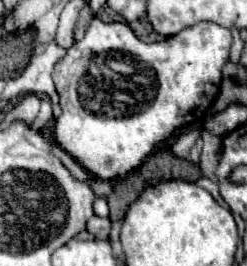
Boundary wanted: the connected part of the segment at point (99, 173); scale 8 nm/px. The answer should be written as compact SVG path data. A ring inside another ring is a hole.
M93 18L85 38L67 50L53 72L63 108L63 114L55 124L59 146L101 180L125 178L127 172L141 166L141 162L177 128L197 120L197 104L199 118L209 112L219 92L221 70L229 58L229 48L231 32L215 22L199 22L161 42L145 44L123 22L105 24L99 18Z

